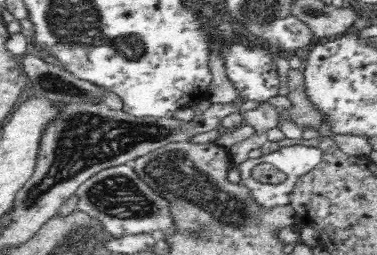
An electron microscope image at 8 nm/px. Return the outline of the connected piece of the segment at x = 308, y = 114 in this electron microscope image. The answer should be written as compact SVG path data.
M298 69L289 70L289 82L288 88L290 89L290 93L286 95L287 99L290 101L290 105L287 107L279 107L279 123L287 122L287 120L294 120L299 125L302 131L305 130L318 130L323 126L327 126L325 124L325 120L323 120L323 114L319 112L319 108L315 108L313 105L309 105L309 101L305 99L305 91L303 91L303 73L301 73Z

